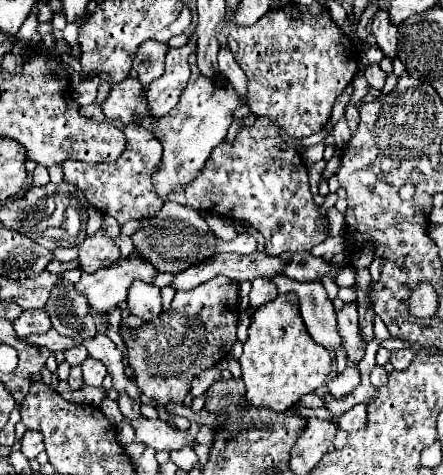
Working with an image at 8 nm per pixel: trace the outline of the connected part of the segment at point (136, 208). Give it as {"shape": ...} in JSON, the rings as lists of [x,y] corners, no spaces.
{"shape":[[[98,103],[81,107],[80,114],[99,122],[109,122],[121,129],[127,137],[127,149],[119,157],[119,161],[103,163],[103,165],[87,165],[87,163],[81,163],[81,161],[65,161],[63,163],[65,181],[73,183],[77,189],[81,189],[83,195],[87,197],[87,201],[93,207],[97,207],[105,215],[115,217],[119,225],[123,225],[131,219],[139,219],[139,217],[157,213],[163,207],[163,201],[159,199],[151,177],[157,171],[159,161],[161,161],[161,143],[159,143],[159,139],[141,125],[125,125],[121,121],[107,119],[102,113],[101,105]]]}

